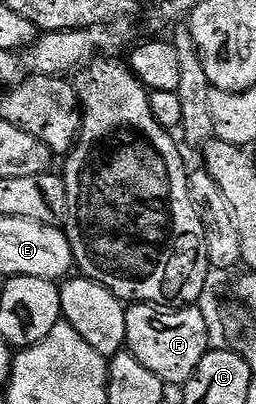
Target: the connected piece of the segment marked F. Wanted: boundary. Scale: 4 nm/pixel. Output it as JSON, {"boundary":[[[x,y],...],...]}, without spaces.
{"boundary":[[[144,303],[130,304],[125,310],[125,318],[127,319],[125,344],[128,352],[132,353],[143,367],[147,367],[147,370],[163,381],[166,386],[184,387],[191,379],[191,375],[195,375],[195,367],[199,367],[203,355],[211,348],[209,321],[199,310],[200,308],[197,307],[158,307]]]}

